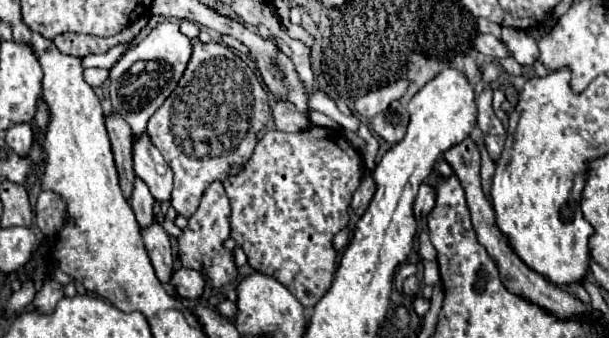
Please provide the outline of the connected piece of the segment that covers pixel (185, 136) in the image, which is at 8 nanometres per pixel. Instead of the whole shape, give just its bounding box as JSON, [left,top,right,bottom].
[147,39,271,217]

